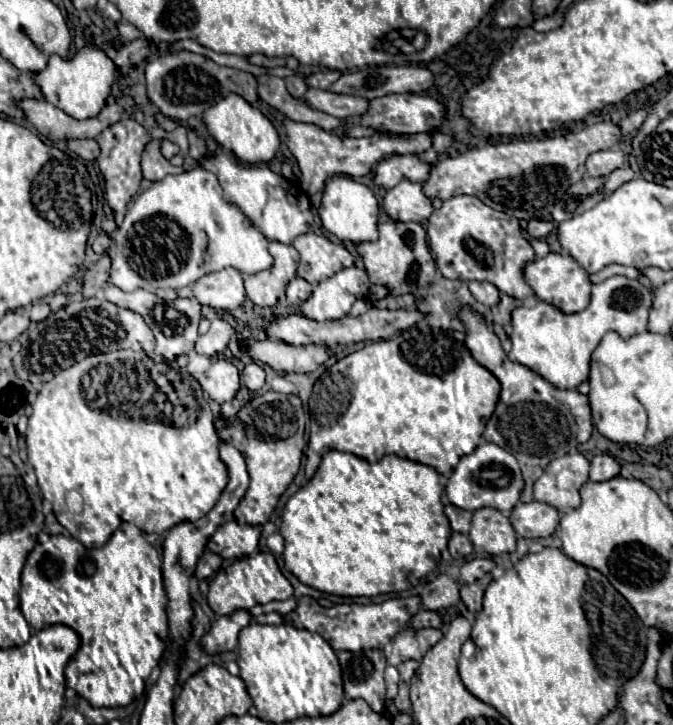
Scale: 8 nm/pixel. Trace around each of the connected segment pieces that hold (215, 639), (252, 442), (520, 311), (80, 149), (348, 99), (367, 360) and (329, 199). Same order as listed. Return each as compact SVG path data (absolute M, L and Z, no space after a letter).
M237 610L229 616L217 618L209 632L201 636L201 648L205 654L221 654L237 648L237 634L251 622L251 614L247 610Z
M269 390L261 396L251 398L233 418L223 418L221 414L217 414L215 426L221 442L233 444L243 454L251 478L245 496L235 508L235 520L239 524L261 526L267 522L277 506L279 496L291 484L301 466L305 446L305 412L301 398L295 394L277 394Z
M611 276L599 284L593 284L591 302L583 312L563 314L541 300L537 300L533 306L521 306L513 312L513 348L509 358L531 368L555 388L577 388L589 378L591 352L609 330L617 332L625 340L647 330L647 312L651 308L651 300L651 292L639 280Z
M67 140L67 146L71 152L81 156L83 160L95 160L99 156L99 144L97 140Z
M307 88L303 96L305 104L313 110L327 112L335 118L347 118L347 116L361 116L367 110L367 100L359 100L357 96L339 96L329 90L319 88Z
M411 328L405 336L367 344L365 348L337 360L329 370L321 374L321 378L313 386L313 394L309 400L311 432L305 476L313 476L315 468L321 464L321 458L329 450L349 452L371 464L387 454L397 454L401 458L427 464L439 474L450 473L458 464L459 456L475 450L485 422L495 410L499 390L499 380L487 368L477 364L465 344L455 336L439 334L437 338L433 332L423 334L419 328Z
M331 178L325 184L319 216L323 226L343 242L373 242L377 238L379 202L365 184L351 178Z

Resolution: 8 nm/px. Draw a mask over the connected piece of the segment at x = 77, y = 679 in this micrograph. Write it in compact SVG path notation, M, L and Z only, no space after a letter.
M123 522L123 526L113 532L105 546L93 550L87 550L71 536L49 536L47 540L39 542L31 550L21 573L21 612L26 621L37 630L53 624L63 624L79 634L81 646L65 668L65 680L69 688L73 688L95 708L125 706L145 692L146 680L159 664L169 638L165 610L167 598L163 590L160 555L143 538L141 530L129 522Z

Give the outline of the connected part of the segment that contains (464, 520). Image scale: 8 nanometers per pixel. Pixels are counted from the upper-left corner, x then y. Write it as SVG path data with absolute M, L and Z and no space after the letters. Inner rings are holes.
M447 504L445 506L445 514L449 518L449 524L455 532L463 532L467 534L469 532L469 526L471 526L471 514L467 510L461 510L461 508L455 508L453 504Z

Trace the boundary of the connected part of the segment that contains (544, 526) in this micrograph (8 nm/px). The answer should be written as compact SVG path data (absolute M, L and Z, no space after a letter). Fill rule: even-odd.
M543 502L517 504L509 516L513 530L523 538L551 536L559 524L559 512Z

